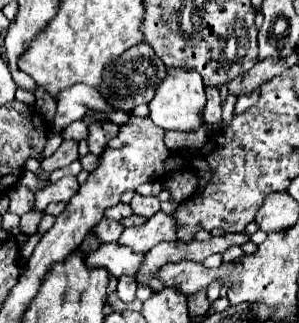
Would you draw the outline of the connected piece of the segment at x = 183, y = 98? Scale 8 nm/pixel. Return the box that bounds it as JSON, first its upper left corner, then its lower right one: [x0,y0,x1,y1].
[150,69,206,131]

